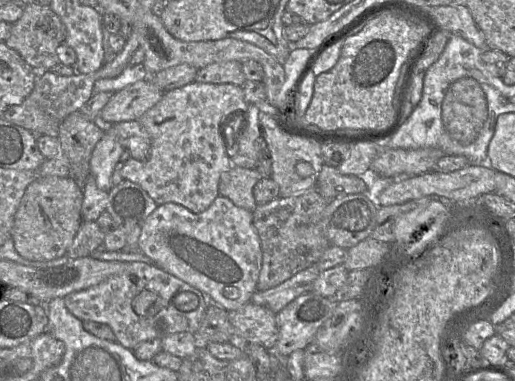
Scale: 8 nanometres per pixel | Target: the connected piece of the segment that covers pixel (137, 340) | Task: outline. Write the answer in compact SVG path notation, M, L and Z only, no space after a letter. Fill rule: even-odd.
M141 261L123 262L122 272L87 289L69 293L63 299L73 316L82 322L93 321L110 326L116 341L130 350L149 339L163 339L179 332L195 334L207 308L201 291L158 266ZM145 290L155 292L162 299L162 309L151 317L141 317L132 308L135 296Z

